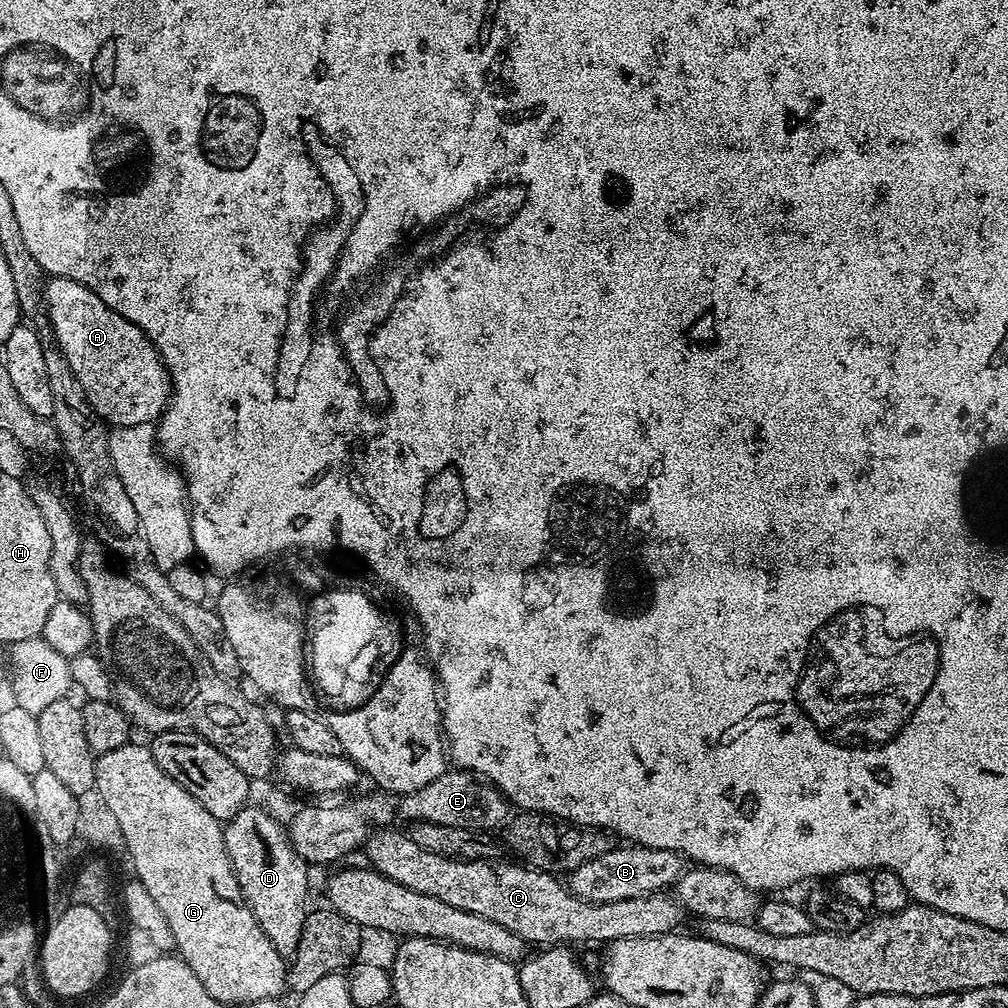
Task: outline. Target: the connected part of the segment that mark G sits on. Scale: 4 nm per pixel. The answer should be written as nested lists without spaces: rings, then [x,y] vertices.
[[[137,742],[118,746],[110,754],[102,754],[96,761],[96,790],[106,802],[111,813],[118,818],[124,839],[123,847],[132,859],[135,879],[158,902],[158,910],[166,918],[172,931],[172,940],[176,950],[180,950],[179,959],[194,970],[199,982],[218,1003],[225,1006],[241,1004],[247,1006],[259,1000],[275,1000],[281,995],[288,972],[284,969],[285,957],[274,950],[270,938],[258,926],[254,914],[248,909],[238,878],[232,869],[232,863],[226,850],[224,828],[221,821],[215,820],[174,778],[170,778],[154,762],[151,747],[144,748]]]

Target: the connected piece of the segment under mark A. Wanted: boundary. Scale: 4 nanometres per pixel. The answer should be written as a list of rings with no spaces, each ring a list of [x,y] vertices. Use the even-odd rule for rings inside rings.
[[[61,276],[51,277],[44,286],[44,302],[52,329],[56,335],[56,346],[62,350],[66,362],[70,362],[70,370],[74,370],[74,378],[82,386],[90,406],[109,426],[138,426],[159,421],[164,409],[168,407],[170,381],[163,360],[150,338],[134,326],[122,314],[110,310],[102,298],[94,290],[82,286],[82,282],[74,282]]]

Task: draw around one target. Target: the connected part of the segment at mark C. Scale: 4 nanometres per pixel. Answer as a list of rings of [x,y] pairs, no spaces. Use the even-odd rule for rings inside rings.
[[[395,827],[382,828],[373,831],[369,835],[363,849],[363,855],[368,855],[367,863],[375,871],[380,872],[386,878],[398,882],[415,892],[421,892],[427,896],[438,898],[450,906],[456,906],[458,910],[464,910],[470,914],[476,914],[482,918],[488,918],[490,922],[496,922],[498,926],[510,930],[521,936],[529,945],[536,946],[577,946],[576,944],[601,944],[607,945],[614,940],[626,938],[638,938],[639,936],[665,936],[675,933],[680,927],[680,919],[685,918],[683,907],[676,903],[675,899],[667,895],[639,896],[622,902],[610,902],[609,904],[591,904],[585,900],[579,900],[572,892],[569,892],[563,883],[560,884],[555,875],[550,872],[537,872],[534,868],[521,866],[519,863],[491,864],[488,858],[459,859],[449,858],[445,855],[432,853],[428,849],[418,846],[411,840],[409,833],[397,830]]]

